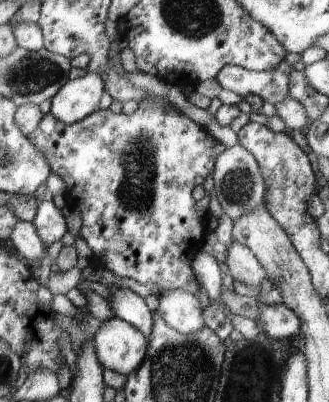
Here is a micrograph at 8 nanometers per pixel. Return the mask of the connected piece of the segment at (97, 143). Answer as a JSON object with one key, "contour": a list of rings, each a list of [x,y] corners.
{"contour":[[[144,98],[139,101],[138,109],[134,113],[126,115],[124,112],[114,114],[110,109],[98,109],[90,115],[84,117],[80,121],[73,124],[65,124],[58,121],[50,112],[43,115],[40,123],[27,135],[28,139],[44,154],[48,161],[51,171],[60,175],[67,185],[66,196],[76,200],[76,207],[80,211],[82,217],[82,226],[79,236],[86,241],[92,250],[92,257],[96,259],[96,263],[100,261],[100,265],[104,269],[108,269],[110,273],[118,275],[121,278],[128,278],[141,284],[153,283],[159,289],[159,295],[168,290],[182,288],[196,295],[198,280],[194,275],[191,263],[198,251],[200,251],[201,243],[208,233],[207,221],[210,217],[209,211],[196,211],[192,190],[196,185],[201,185],[212,173],[216,158],[221,151],[227,147],[214,138],[204,127],[190,120],[186,114],[183,114],[176,108],[165,108],[162,102],[154,98]]]}

